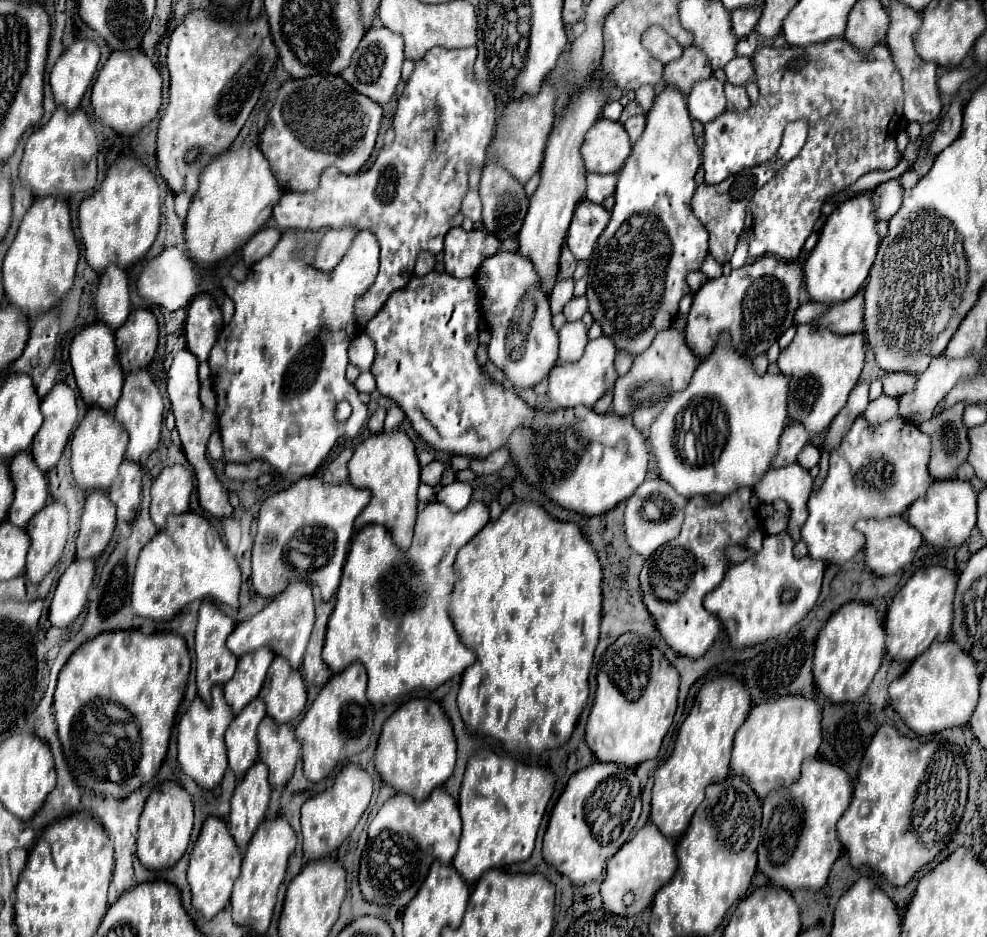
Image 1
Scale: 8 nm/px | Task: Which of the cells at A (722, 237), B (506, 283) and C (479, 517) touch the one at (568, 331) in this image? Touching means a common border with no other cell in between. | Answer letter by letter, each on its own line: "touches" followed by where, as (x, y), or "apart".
A: apart
B: touches (558, 346)
C: apart

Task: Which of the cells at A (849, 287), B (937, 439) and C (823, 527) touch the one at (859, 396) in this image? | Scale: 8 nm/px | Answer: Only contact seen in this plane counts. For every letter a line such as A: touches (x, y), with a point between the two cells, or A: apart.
A: apart
B: apart
C: touches (845, 432)

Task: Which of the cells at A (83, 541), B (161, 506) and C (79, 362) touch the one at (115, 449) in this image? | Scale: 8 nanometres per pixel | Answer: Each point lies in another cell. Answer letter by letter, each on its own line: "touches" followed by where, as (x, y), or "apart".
A: touches (97, 489)
B: apart
C: touches (100, 407)

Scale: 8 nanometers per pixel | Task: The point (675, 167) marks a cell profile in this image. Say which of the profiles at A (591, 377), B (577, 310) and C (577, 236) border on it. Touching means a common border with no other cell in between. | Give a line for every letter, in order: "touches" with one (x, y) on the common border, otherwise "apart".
A: touches (613, 340)
B: touches (587, 302)
C: touches (599, 236)

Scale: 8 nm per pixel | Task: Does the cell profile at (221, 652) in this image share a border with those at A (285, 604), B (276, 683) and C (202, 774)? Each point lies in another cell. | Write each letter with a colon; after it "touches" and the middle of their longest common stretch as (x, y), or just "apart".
A: touches (226, 641)
B: apart
C: touches (209, 693)

